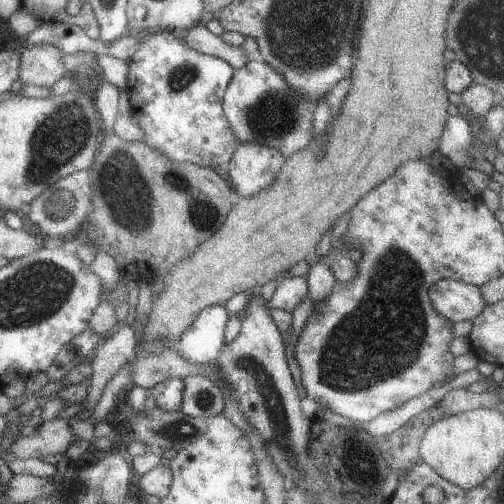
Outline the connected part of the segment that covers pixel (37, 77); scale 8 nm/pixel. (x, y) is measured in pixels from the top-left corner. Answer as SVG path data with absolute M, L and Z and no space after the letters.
M36 45L21 51L21 67L17 80L23 85L51 88L60 78L68 75L58 48Z

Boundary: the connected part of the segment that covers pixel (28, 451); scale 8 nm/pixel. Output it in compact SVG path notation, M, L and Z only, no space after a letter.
M55 418L42 421L35 432L22 435L7 450L15 459L46 458L55 455L63 458L64 453L76 436L72 435L68 420Z

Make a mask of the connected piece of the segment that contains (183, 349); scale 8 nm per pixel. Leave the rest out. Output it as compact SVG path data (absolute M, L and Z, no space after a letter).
M221 305L206 307L174 342L172 348L193 363L217 361L225 342L229 313Z

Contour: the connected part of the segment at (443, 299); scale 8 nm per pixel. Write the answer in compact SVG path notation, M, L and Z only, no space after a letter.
M441 279L429 289L433 309L448 322L472 321L487 306L480 287L451 279Z

